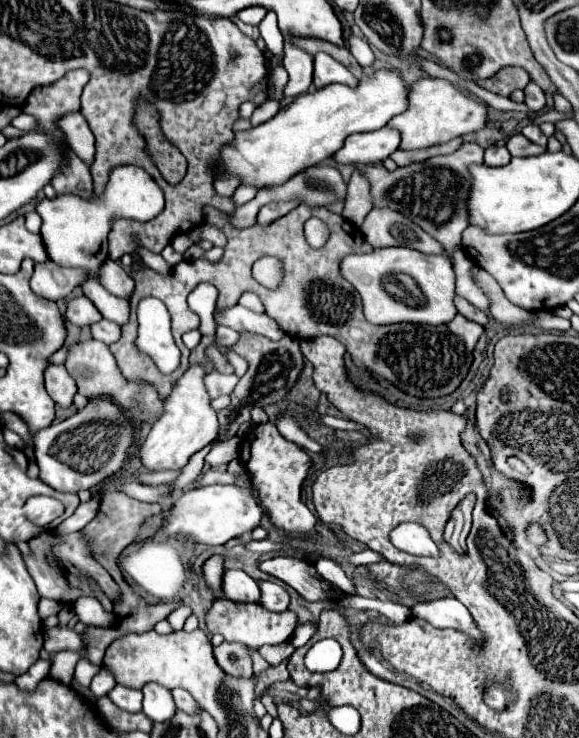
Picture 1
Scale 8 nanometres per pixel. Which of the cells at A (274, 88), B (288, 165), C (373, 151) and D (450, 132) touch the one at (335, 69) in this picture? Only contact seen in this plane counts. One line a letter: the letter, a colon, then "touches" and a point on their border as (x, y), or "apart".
A: apart
B: touches (339, 83)
C: apart
D: apart

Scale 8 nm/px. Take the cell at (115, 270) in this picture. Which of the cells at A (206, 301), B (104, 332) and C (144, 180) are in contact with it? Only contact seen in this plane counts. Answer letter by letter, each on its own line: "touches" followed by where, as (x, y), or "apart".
A: apart
B: apart
C: touches (101, 266)

